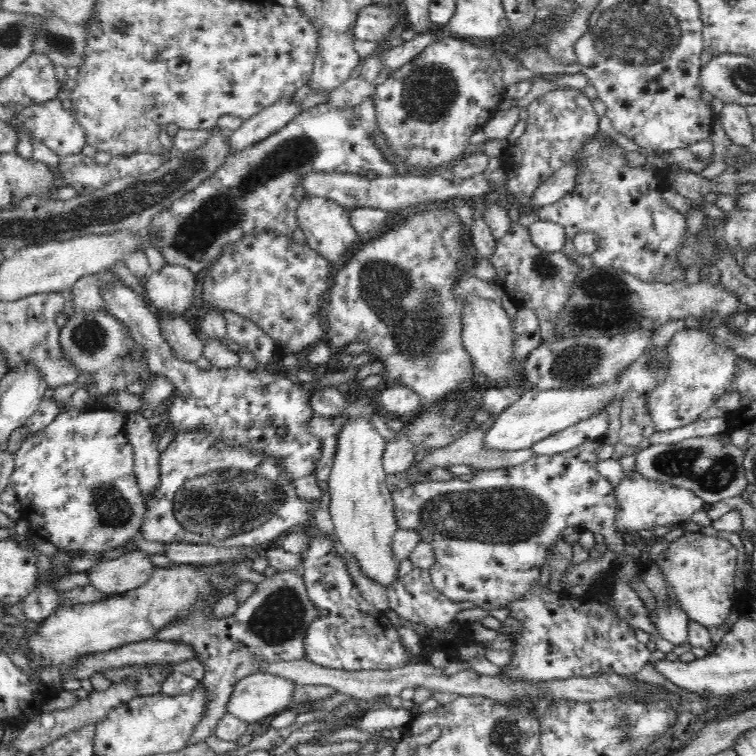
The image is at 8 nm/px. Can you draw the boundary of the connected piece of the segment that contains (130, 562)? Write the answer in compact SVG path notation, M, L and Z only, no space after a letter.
M137 548L96 564L89 578L90 583L104 593L125 593L146 585L156 570L148 553Z

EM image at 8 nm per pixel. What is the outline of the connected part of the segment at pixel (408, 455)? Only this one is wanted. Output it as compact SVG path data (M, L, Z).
M404 430L394 442L388 442L383 455L383 468L387 476L397 476L406 473L419 457L414 453L414 447Z

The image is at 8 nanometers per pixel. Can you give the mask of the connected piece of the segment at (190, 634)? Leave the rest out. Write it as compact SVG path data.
M300 567L280 570L270 578L266 577L256 584L256 590L247 600L238 603L234 614L224 618L216 618L215 603L200 597L183 617L172 619L154 633L154 637L160 640L190 643L198 653L196 658L206 668L200 680L206 706L201 721L193 726L187 745L206 743L210 736L214 736L218 722L227 714L227 700L239 678L257 672L263 662L303 659L303 636L317 615L307 595L304 574Z

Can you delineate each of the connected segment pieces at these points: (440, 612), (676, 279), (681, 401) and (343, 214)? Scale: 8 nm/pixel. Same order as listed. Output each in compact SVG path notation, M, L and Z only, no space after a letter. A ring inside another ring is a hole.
M413 568L413 570L405 574L400 581L392 582L388 586L389 609L392 609L400 618L412 622L416 628L423 628L426 636L421 636L420 644L422 644L422 652L420 652L420 660L427 662L432 658L432 654L436 654L438 650L444 652L444 656L448 658L448 662L463 662L462 648L471 645L471 636L469 625L458 621L457 612L464 610L472 610L475 602L452 602L446 598L444 594L438 592L433 585L429 570Z
M590 136L575 152L572 161L577 164L573 187L554 204L538 209L537 218L552 221L565 229L566 242L562 251L582 268L613 267L634 275L644 282L679 284L686 278L686 267L680 261L680 248L691 236L680 214L664 200L666 174L654 176L652 168L630 166L626 150L612 137L598 139ZM646 192L662 192L648 194ZM592 232L598 235L598 248L591 254L580 254L573 245L577 234Z
M685 328L676 332L667 344L668 355L672 357L668 378L658 380L656 388L645 395L648 412L652 413L652 419L658 431L672 430L686 426L700 416L709 406L712 406L718 398L726 394L727 384L735 371L735 362L740 359L729 350L723 348L711 340L707 329Z
M312 196L303 198L297 210L297 224L304 232L310 247L330 262L342 262L348 250L352 250L352 246L362 240L350 221L350 208L340 206L327 198Z

